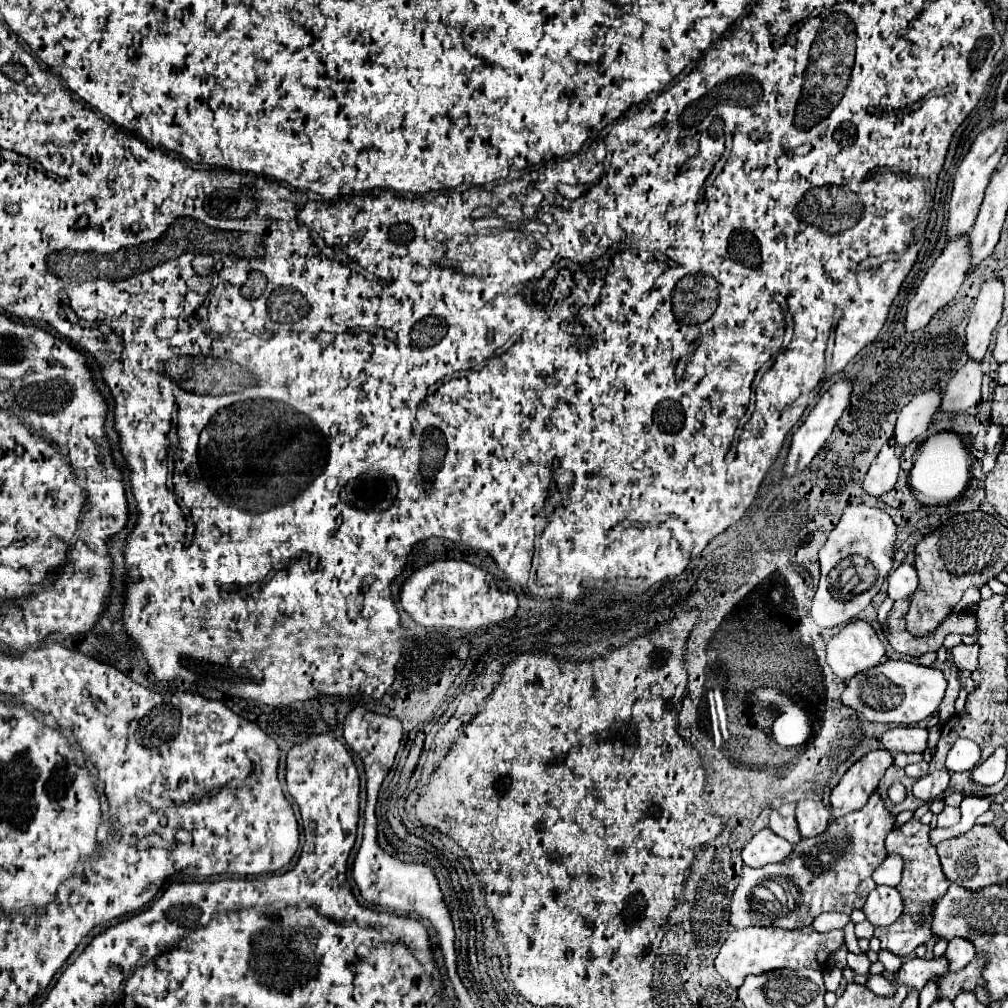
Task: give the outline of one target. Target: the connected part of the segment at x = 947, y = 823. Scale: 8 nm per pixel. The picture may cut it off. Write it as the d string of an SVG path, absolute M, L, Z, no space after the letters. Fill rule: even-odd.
M945 807L945 809L937 815L937 825L939 825L939 827L951 827L951 825L955 825L955 823L959 821L959 817L961 817L961 813L959 813L957 807Z

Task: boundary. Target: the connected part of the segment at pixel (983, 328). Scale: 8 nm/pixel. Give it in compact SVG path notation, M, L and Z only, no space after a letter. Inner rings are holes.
M989 279L987 283L981 285L981 293L967 323L965 351L969 359L975 361L983 359L991 341L991 333L1001 319L1001 311L1003 311L1003 283L999 279Z

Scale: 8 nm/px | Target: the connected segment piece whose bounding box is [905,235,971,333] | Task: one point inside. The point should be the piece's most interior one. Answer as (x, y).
(942, 282)

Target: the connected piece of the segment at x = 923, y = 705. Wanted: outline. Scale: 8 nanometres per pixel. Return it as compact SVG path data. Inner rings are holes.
M885 659L883 663L875 665L875 669L867 669L867 673L851 677L849 685L845 685L841 693L841 701L843 705L861 713L867 721L915 725L935 713L935 709L943 701L945 689L947 681L939 669L901 659Z

